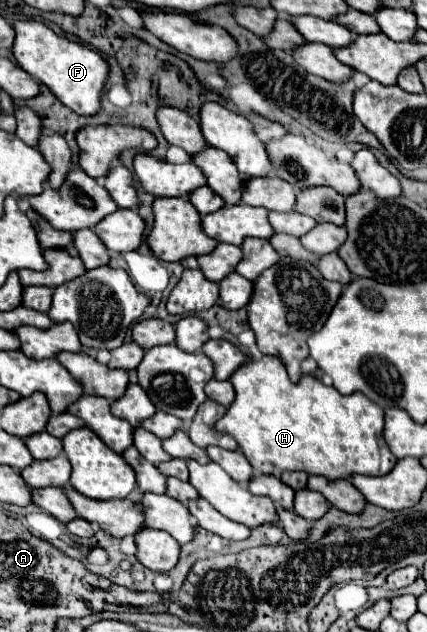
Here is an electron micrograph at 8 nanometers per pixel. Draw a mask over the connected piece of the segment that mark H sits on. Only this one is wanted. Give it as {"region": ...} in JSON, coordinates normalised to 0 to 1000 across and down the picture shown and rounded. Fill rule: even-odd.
{"region":[[[618,562],[614,568],[585,568],[543,593],[553,631],[534,644],[529,657],[506,669],[515,685],[529,685],[557,698],[562,714],[595,739],[600,752],[656,755],[665,745],[712,745],[721,752],[754,752],[768,761],[820,758],[824,752],[904,752],[932,733],[899,698],[899,647],[857,631],[848,622],[801,625],[782,612],[763,612],[740,597],[712,593],[698,609],[674,600],[665,578],[646,565]]]}

